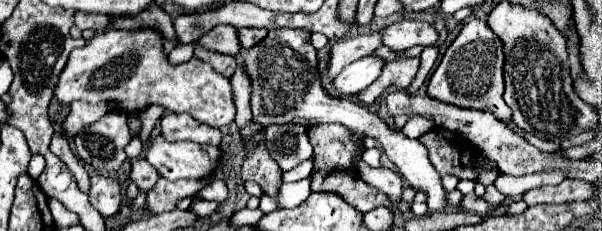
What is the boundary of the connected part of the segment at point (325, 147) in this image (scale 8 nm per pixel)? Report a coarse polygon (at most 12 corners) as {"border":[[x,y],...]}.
{"border":[[311,125],[311,191],[341,195],[361,215],[407,213],[367,185],[353,163],[363,151],[343,125]]}

